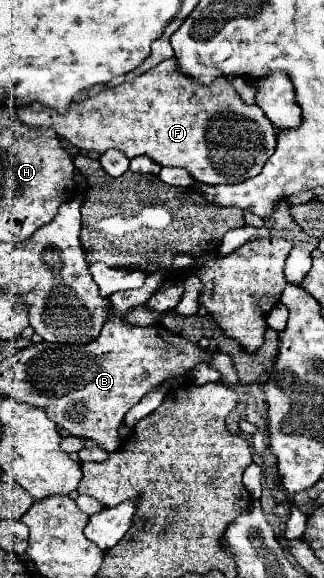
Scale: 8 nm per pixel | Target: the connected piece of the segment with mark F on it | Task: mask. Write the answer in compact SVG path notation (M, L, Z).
M176 58L162 60L160 64L136 76L134 80L114 88L106 88L94 98L70 104L64 116L58 116L56 112L40 104L20 106L16 108L16 116L26 126L52 128L60 138L66 138L76 148L98 152L98 154L110 148L118 148L128 158L146 154L156 164L184 168L190 172L194 180L210 186L238 184L256 176L276 146L276 128L258 106L246 106L226 78L218 78L210 86L192 82L190 78L186 78L176 70Z

